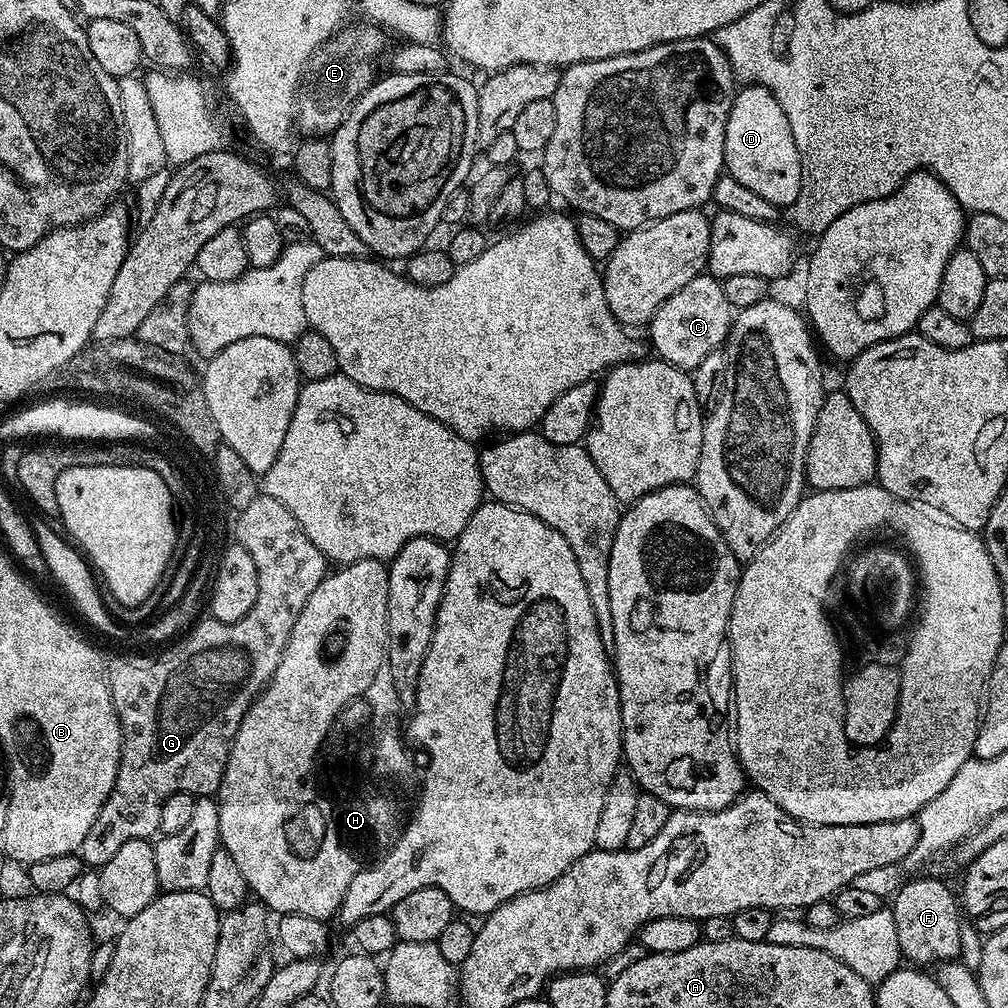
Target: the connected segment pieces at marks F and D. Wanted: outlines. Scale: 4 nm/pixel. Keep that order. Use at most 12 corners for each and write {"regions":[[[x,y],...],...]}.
{"regions":[[[940,880],[891,903],[909,965],[959,957],[962,908]],[[770,90],[737,91],[727,175],[787,209],[802,186],[798,146]]]}

